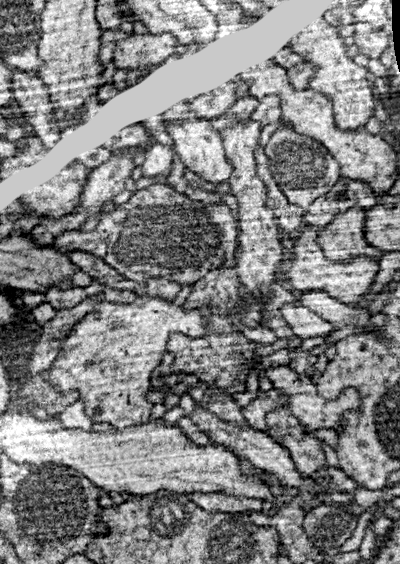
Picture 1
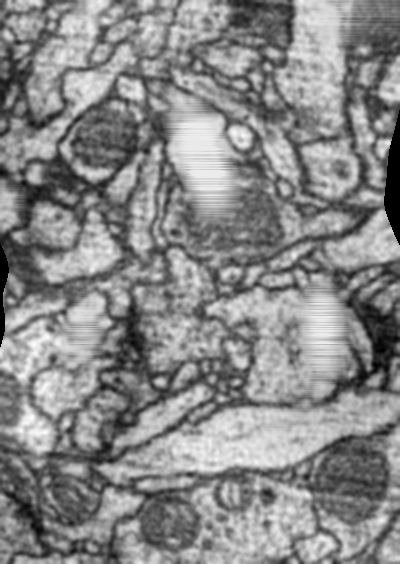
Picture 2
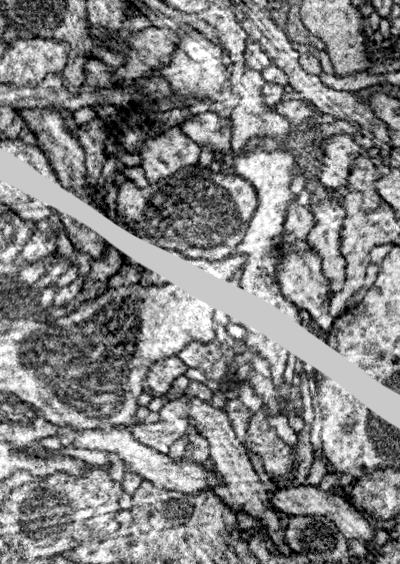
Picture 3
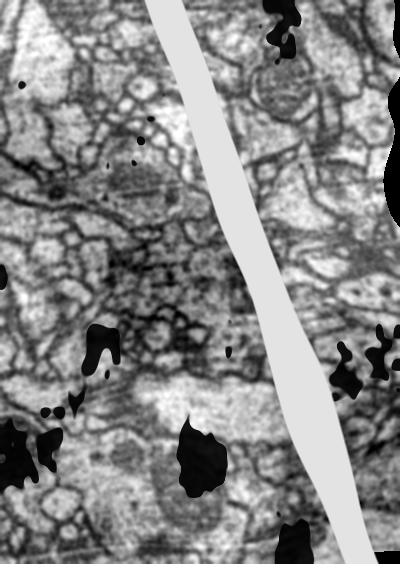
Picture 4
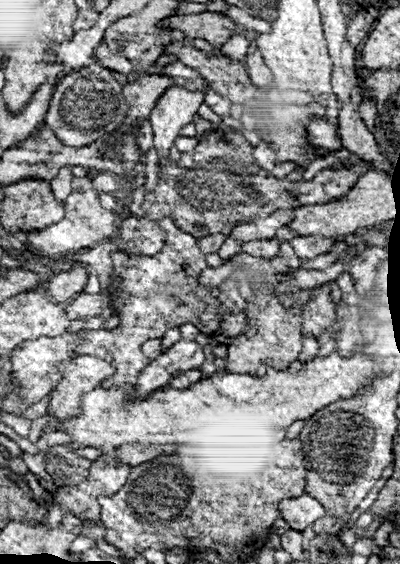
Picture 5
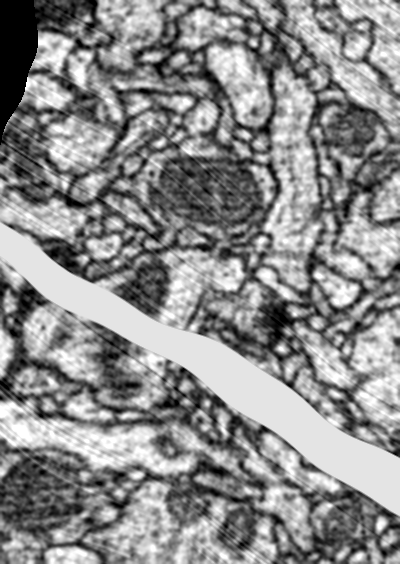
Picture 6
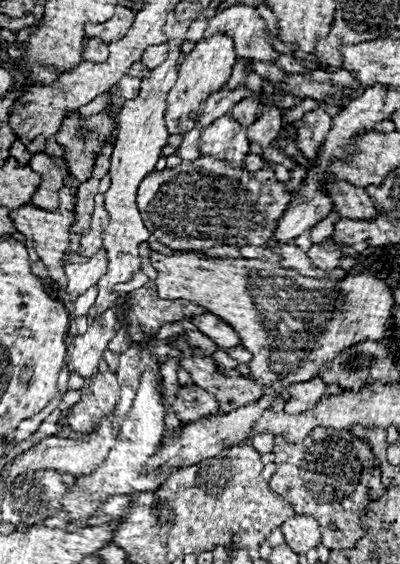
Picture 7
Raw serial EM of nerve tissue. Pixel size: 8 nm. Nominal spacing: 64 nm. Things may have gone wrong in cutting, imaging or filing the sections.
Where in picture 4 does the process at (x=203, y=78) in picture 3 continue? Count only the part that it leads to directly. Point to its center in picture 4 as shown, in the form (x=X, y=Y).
(x=174, y=116)

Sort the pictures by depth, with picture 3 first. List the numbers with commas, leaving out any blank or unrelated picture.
3, 7, 6, 1, 2, 5, 4

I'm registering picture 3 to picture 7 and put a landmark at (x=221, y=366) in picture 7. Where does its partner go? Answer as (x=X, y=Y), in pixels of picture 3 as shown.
(x=166, y=412)

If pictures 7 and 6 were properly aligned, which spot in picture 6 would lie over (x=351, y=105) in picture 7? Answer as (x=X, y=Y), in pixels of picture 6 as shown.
(x=79, y=96)

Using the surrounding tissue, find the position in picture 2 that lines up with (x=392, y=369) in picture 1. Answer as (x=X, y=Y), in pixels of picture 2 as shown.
(x=5, y=352)

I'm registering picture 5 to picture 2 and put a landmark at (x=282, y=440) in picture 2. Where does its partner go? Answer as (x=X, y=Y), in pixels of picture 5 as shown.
(x=270, y=405)

